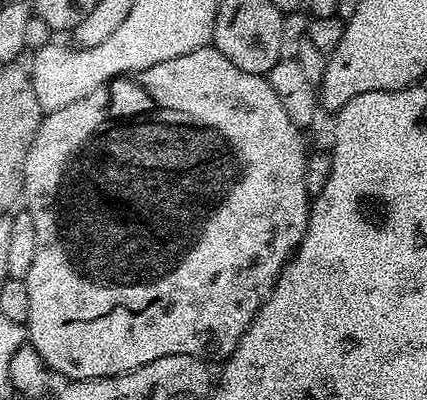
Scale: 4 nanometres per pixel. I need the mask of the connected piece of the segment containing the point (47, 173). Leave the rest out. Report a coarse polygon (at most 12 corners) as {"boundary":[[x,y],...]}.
{"boundary":[[214,47],[41,120],[28,341],[226,359],[309,150]]}

